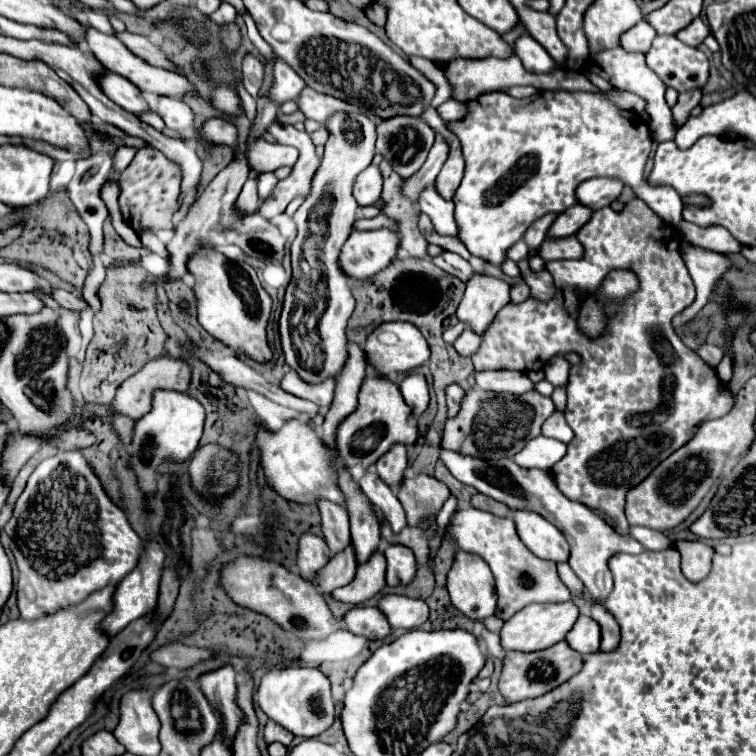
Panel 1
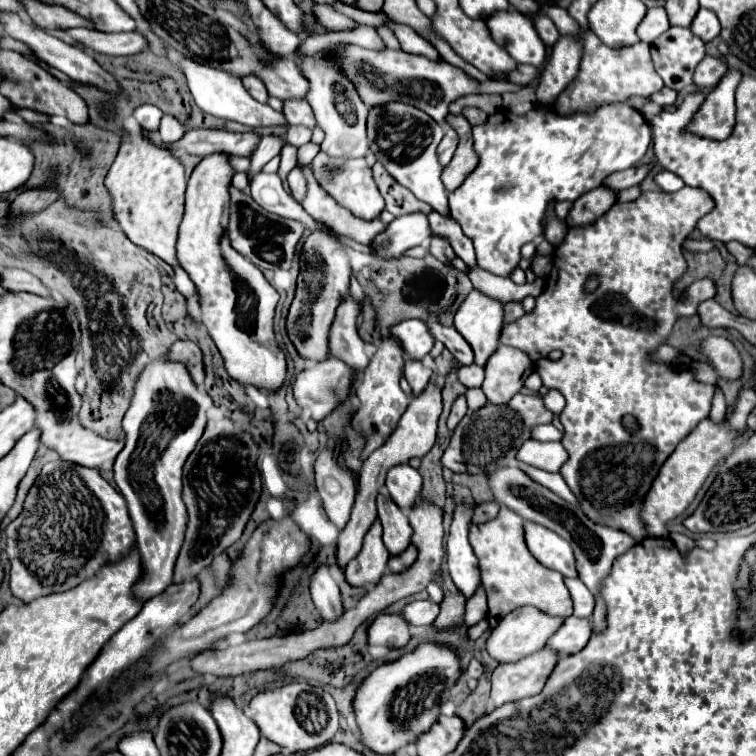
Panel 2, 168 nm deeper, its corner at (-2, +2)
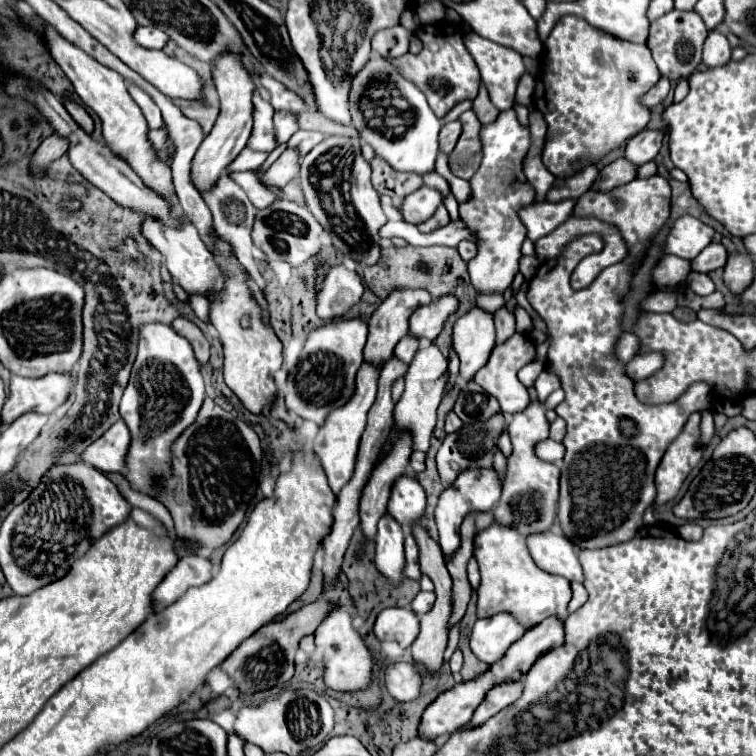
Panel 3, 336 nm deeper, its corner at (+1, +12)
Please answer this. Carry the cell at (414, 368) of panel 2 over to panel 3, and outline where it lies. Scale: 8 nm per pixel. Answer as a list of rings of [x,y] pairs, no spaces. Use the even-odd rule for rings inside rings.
[[[403,336],[401,338],[401,342],[397,342],[397,348],[395,348],[395,356],[397,358],[401,358],[405,364],[409,364],[411,360],[413,360],[413,356],[415,356],[415,352],[417,352],[417,348],[419,348],[419,338],[415,338],[415,336]]]

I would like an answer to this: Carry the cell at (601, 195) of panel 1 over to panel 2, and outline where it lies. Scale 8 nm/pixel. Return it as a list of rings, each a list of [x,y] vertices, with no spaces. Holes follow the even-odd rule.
[[[636,166],[636,168],[622,170],[622,172],[614,172],[614,174],[610,174],[610,176],[602,182],[602,186],[610,188],[610,190],[614,190],[614,192],[626,190],[626,188],[630,188],[630,186],[640,184],[640,182],[644,180],[644,176],[648,174],[650,168],[652,168],[652,166]]]

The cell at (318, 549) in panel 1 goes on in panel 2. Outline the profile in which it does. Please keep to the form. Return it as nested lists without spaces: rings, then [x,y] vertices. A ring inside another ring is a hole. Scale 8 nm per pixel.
[[[320,564],[316,568],[316,572],[312,574],[312,578],[310,578],[310,594],[312,594],[312,600],[314,600],[316,608],[324,616],[324,620],[338,618],[344,612],[340,588],[334,582],[334,578],[330,574],[330,568],[326,564]]]

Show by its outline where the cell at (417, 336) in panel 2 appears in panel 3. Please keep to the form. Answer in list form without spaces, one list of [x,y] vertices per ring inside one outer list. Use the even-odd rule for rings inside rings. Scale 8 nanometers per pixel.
[[[441,296],[431,304],[423,304],[413,312],[409,320],[409,326],[411,326],[409,334],[417,338],[435,340],[441,334],[447,318],[455,314],[457,308],[459,308],[459,300],[455,296]]]

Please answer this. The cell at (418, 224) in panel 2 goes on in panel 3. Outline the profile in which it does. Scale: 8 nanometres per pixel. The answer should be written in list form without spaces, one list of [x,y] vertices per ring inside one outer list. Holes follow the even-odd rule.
[[[421,186],[417,192],[411,192],[403,200],[403,204],[401,204],[403,220],[417,226],[417,224],[429,220],[441,202],[443,202],[443,196],[437,188]]]

